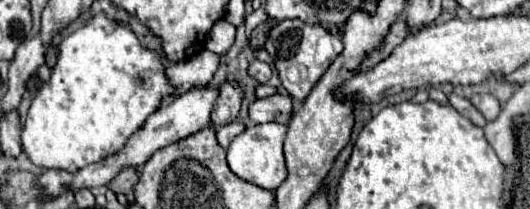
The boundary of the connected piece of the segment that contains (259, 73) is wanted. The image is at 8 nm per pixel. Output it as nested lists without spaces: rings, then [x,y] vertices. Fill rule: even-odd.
[[[253,61],[249,65],[249,73],[259,81],[259,83],[267,83],[273,75],[273,69],[269,63],[263,63],[263,61]]]

